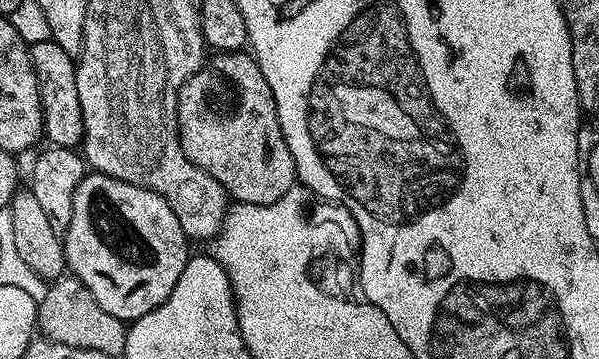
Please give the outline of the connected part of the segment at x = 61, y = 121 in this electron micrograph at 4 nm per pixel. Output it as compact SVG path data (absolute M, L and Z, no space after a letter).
M44 37L35 44L32 42L29 48L42 99L44 136L51 145L76 148L83 140L84 131L80 100L77 96L76 62L63 47L49 37Z

